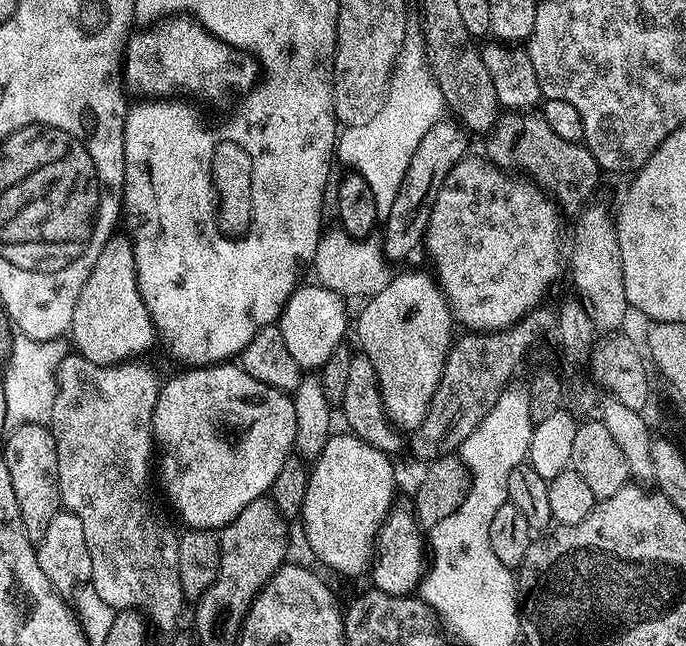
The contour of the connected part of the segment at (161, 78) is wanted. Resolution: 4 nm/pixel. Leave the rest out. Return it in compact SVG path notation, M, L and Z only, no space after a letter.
M172 13L161 17L138 32L133 31L128 38L128 47L124 54L123 79L127 87L132 88L140 98L174 98L170 96L193 96L196 100L205 100L208 104L224 104L227 100L243 98L256 87L262 76L260 61L251 52L235 48L222 38L206 30L204 25L187 13Z

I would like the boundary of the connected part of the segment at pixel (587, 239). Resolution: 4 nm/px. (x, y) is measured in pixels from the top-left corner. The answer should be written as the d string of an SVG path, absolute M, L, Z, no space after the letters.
M593 203L579 213L576 233L572 236L572 280L576 283L575 295L590 316L597 333L612 332L624 324L624 315L630 312L626 288L622 278L622 258L616 237L616 226L600 204Z

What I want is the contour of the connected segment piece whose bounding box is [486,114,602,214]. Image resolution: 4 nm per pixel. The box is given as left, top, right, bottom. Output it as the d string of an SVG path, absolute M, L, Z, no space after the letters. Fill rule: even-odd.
M504 114L487 137L487 159L501 170L517 168L529 181L535 182L549 197L561 200L573 214L579 213L593 199L592 191L600 184L602 169L583 143L566 142L546 126L540 114ZM508 136L516 136L508 144Z

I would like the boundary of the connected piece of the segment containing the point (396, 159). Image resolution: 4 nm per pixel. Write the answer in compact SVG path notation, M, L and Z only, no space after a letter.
M409 43L400 52L382 110L378 110L366 126L344 128L336 141L335 159L339 163L341 160L348 170L367 182L381 218L390 214L398 186L402 186L402 178L406 178L406 166L410 166L410 158L414 158L414 150L418 150L418 142L422 142L422 134L426 134L426 130L439 122L446 112L442 90L432 76L425 49L417 44Z

